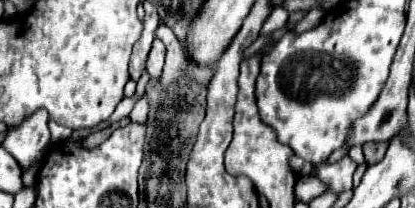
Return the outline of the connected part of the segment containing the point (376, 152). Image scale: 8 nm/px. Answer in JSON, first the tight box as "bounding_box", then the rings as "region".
{"bounding_box":[364,142,388,164],"region":[[[370,142],[370,144],[364,144],[364,156],[366,156],[366,164],[376,164],[384,158],[384,152],[386,152],[388,144],[386,142]]]}

